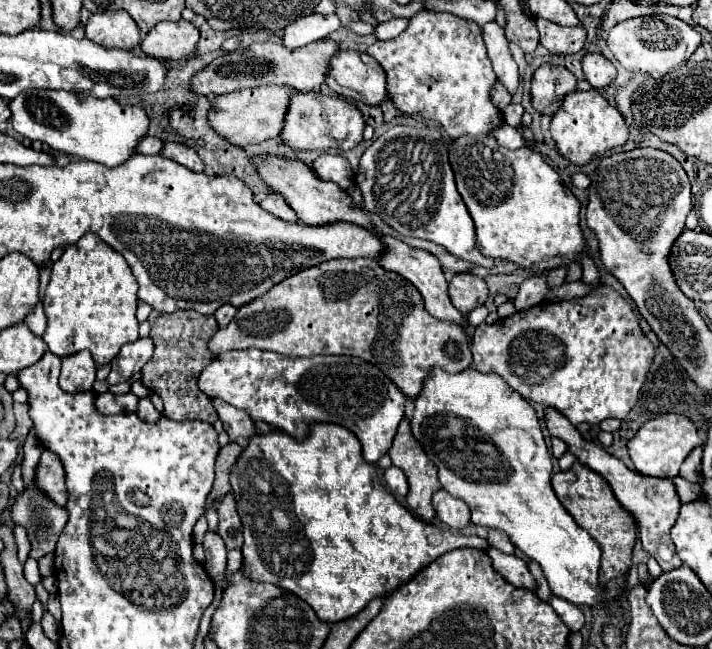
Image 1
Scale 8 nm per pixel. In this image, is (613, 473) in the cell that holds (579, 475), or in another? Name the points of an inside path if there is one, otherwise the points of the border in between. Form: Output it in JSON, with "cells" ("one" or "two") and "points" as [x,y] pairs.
{"cells":"two","points":[[576,461],[581,462],[583,466],[591,468],[591,470],[605,478],[609,486],[612,486],[611,490],[613,490],[613,493]]}

